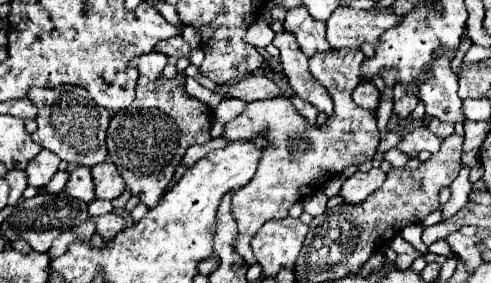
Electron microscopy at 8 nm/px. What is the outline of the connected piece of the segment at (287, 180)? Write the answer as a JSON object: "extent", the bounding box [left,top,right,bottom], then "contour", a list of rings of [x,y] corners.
{"extent":[223,47,381,265],"contour":[[[351,47],[341,51],[331,49],[327,53],[317,53],[309,57],[311,73],[329,91],[335,103],[333,119],[329,117],[323,127],[315,127],[315,125],[309,127],[305,119],[295,111],[291,101],[283,97],[251,101],[247,103],[241,115],[225,123],[223,137],[229,141],[251,139],[259,131],[267,133],[269,139],[269,147],[263,151],[255,177],[251,179],[249,185],[245,185],[233,195],[233,219],[237,221],[237,233],[239,233],[235,241],[235,251],[245,259],[247,265],[257,263],[251,251],[251,237],[261,229],[265,221],[287,217],[289,207],[293,203],[301,201],[309,193],[319,191],[327,179],[339,175],[345,167],[353,163],[365,163],[373,159],[375,147],[379,145],[381,139],[377,129],[377,119],[369,111],[357,107],[351,99],[351,93],[357,87],[359,67],[363,59],[365,55],[361,53],[361,49],[351,49]]]}

